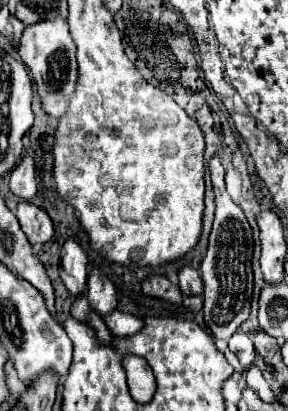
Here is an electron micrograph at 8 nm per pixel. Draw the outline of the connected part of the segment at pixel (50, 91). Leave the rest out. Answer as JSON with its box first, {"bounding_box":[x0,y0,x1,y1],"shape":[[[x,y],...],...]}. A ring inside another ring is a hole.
{"bounding_box":[17,16,77,116],"shape":[[[55,16],[51,20],[43,20],[27,26],[23,30],[23,38],[19,38],[17,52],[22,62],[29,66],[29,72],[35,80],[45,110],[51,116],[63,116],[67,112],[69,96],[75,92],[75,82],[77,82],[77,60],[75,60],[75,48],[67,20],[63,16]],[[57,22],[59,22],[59,30],[57,30]]]}

